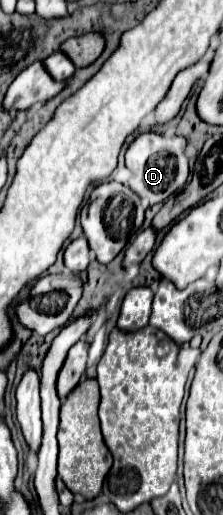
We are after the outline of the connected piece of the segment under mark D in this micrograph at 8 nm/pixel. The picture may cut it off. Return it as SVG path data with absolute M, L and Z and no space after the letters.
M147 131L137 135L125 153L125 165L131 171L129 187L141 197L145 207L151 207L155 203L163 203L169 197L177 195L189 177L189 165L187 165L187 155L185 155L187 139L181 135L165 137L155 131Z

